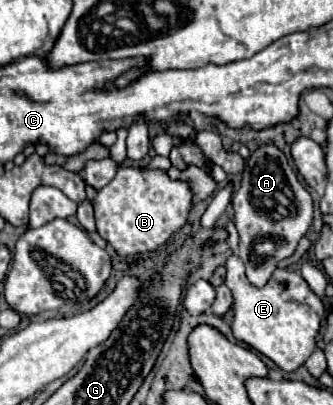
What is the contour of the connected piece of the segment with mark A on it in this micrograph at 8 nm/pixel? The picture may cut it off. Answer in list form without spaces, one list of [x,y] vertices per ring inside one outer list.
[[[275,145],[257,147],[245,165],[245,177],[233,195],[235,227],[239,231],[239,257],[247,267],[247,279],[255,287],[263,287],[277,263],[291,257],[299,239],[313,223],[313,199],[299,183],[287,163],[287,157]]]

